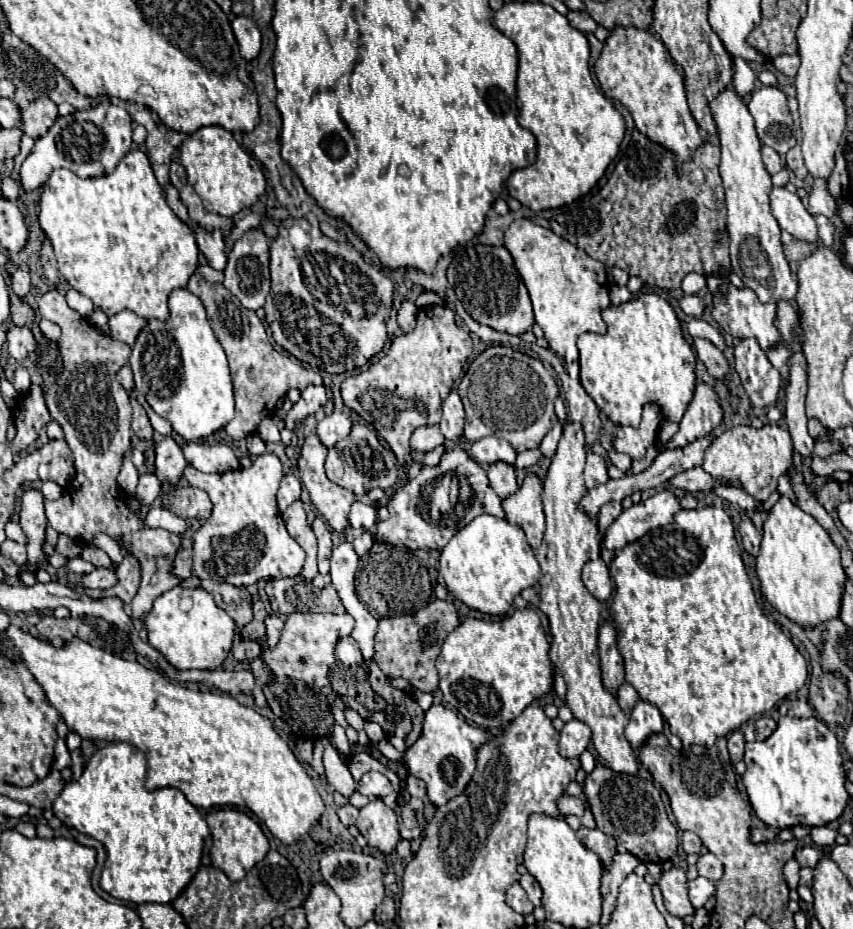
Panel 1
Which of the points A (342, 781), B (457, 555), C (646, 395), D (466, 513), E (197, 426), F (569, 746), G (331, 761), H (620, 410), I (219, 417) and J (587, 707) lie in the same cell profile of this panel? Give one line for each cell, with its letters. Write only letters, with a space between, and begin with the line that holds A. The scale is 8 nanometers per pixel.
A G
B
C H
D
E I
F
J

